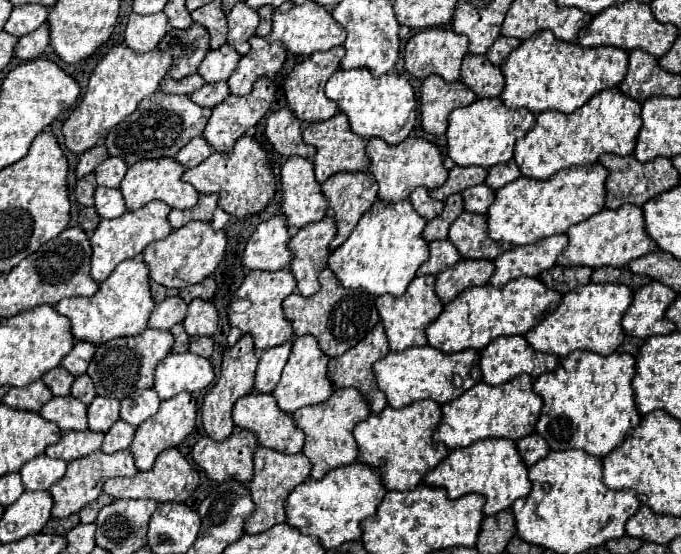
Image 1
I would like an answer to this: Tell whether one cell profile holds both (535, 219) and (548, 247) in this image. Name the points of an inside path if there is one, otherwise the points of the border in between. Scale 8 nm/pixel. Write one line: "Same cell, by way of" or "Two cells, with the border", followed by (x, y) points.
Two cells, with the border (514, 246), (534, 244), (536, 241), (542, 240), (543, 238), (548, 238), (549, 236), (555, 234), (566, 233)

